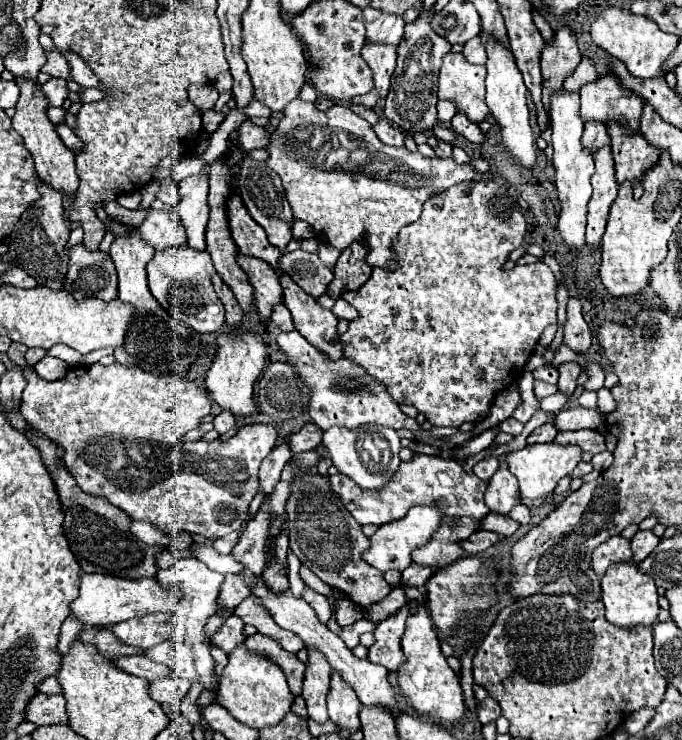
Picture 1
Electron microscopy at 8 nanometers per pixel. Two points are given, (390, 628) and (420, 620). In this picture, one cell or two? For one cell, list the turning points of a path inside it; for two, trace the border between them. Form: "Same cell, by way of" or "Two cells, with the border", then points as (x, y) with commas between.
Two cells, with the border (397, 673), (400, 666), (404, 665), (406, 661), (400, 644), (405, 632), (405, 623), (417, 608), (416, 603), (406, 603)

